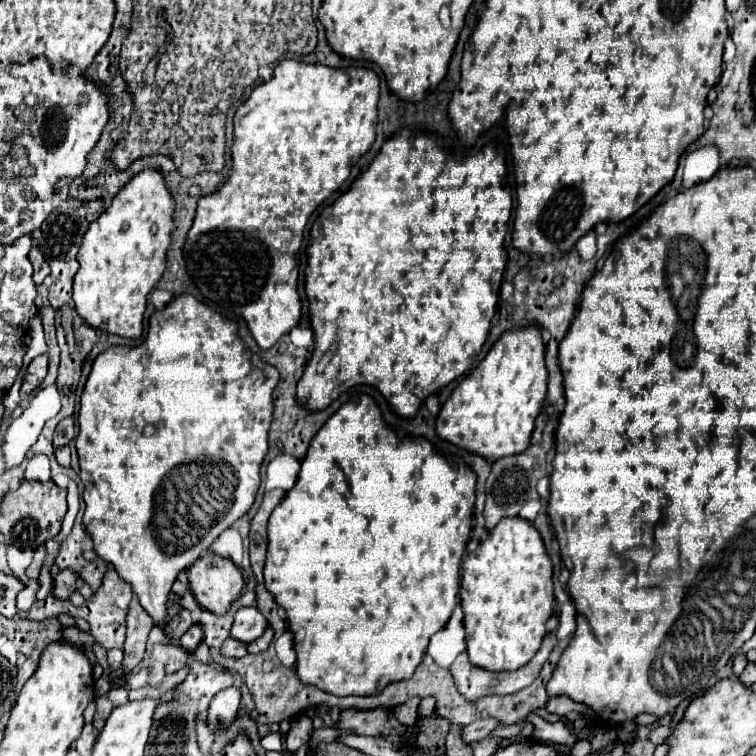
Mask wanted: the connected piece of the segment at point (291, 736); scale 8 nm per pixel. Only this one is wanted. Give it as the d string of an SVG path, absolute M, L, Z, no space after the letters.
M302 715L302 717L294 717L294 721L290 723L290 731L286 733L286 751L294 753L300 745L304 745L310 739L312 733L312 719Z

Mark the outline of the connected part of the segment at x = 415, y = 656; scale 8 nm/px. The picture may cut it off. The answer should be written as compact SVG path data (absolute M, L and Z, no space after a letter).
M370 395L349 401L340 407L314 435L310 449L302 461L302 469L296 485L282 499L282 503L274 509L268 521L268 555L264 567L264 585L274 595L274 601L286 611L288 631L294 635L294 651L296 651L296 673L302 683L316 685L318 689L346 697L346 695L362 695L370 697L376 691L384 689L390 683L410 679L418 663L422 661L430 637L440 631L450 619L456 607L458 581L460 581L460 561L464 547L470 539L472 531L472 509L474 509L474 487L476 475L462 463L460 467L452 467L444 457L434 453L430 441L418 439L398 439L396 433L384 425L378 405Z

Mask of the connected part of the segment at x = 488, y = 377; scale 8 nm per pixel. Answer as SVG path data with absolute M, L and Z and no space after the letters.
M538 329L504 333L482 363L452 391L436 419L440 439L484 459L502 459L522 453L530 445L534 421L546 397L544 343Z

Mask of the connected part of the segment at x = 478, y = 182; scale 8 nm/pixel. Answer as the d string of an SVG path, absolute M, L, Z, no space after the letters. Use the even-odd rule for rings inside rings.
M402 129L402 133L396 133L382 145L376 159L352 183L352 187L318 215L316 225L312 227L312 233L310 233L308 265L304 271L306 273L306 295L310 303L308 307L310 327L314 331L314 349L304 369L304 375L300 377L296 385L294 397L298 397L296 399L298 405L302 405L306 411L322 411L350 387L372 385L386 397L388 405L392 407L396 415L412 419L418 407L426 401L426 397L430 397L432 393L438 393L442 387L446 387L450 381L464 375L472 367L490 331L490 323L496 313L498 293L500 293L500 285L502 285L502 277L504 277L504 269L508 261L508 255L504 251L504 237L508 233L508 219L512 213L512 195L510 195L508 185L504 183L504 175L506 175L504 155L492 145L484 147L482 151L474 151L472 155L464 159L458 159L452 151L442 151L440 147L432 145L432 139L428 135ZM330 349L334 349L334 355L330 363L326 365L324 373L318 375L316 365L322 359L322 355Z

